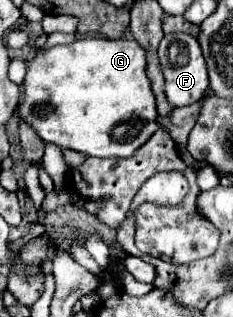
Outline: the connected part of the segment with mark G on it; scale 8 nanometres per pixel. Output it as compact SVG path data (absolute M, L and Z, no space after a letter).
M83 38L69 46L53 46L37 52L25 74L25 100L19 106L19 114L21 118L25 116L25 120L45 142L53 142L61 148L71 148L97 158L131 156L153 136L153 132L161 128L157 126L159 114L145 66L147 56L141 50L141 44L135 40Z

